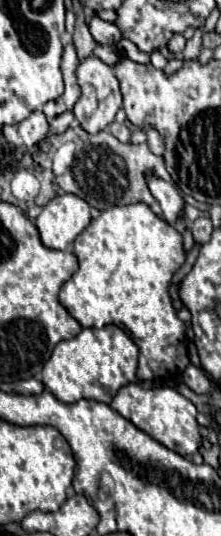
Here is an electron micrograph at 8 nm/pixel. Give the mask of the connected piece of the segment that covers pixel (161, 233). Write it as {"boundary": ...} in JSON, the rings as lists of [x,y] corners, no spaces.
{"boundary":[[[133,203],[133,205],[105,209],[75,239],[73,251],[79,259],[79,271],[61,287],[59,301],[65,305],[65,309],[83,327],[101,329],[105,325],[117,325],[121,329],[129,329],[141,351],[139,355],[141,365],[137,371],[137,379],[153,381],[157,377],[165,377],[165,373],[175,373],[175,371],[181,373],[189,365],[185,323],[177,317],[177,311],[169,297],[171,277],[185,263],[187,257],[183,249],[181,233],[165,219],[157,217],[145,203]]]}

